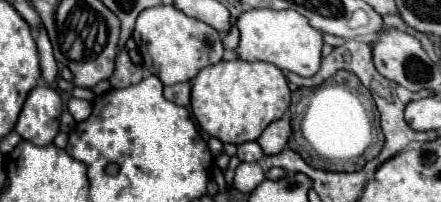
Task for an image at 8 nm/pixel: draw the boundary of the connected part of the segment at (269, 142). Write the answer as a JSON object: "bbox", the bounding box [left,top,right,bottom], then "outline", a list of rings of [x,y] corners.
{"bbox":[258,116,292,156],"outline":[[[282,116],[280,120],[272,122],[258,138],[258,144],[262,146],[264,154],[266,156],[274,156],[274,154],[280,154],[286,144],[288,144],[288,138],[292,134],[292,128],[290,128],[290,116]]]}

